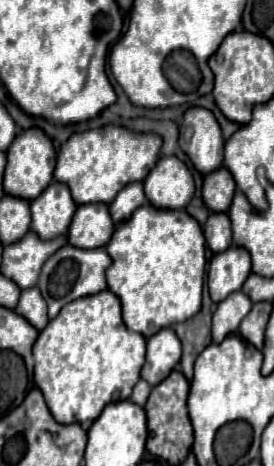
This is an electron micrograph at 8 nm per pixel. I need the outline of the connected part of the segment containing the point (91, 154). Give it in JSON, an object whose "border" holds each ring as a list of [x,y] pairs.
{"border":[[[104,126],[96,130],[86,130],[72,134],[58,152],[58,164],[54,170],[54,180],[64,182],[72,190],[76,204],[104,202],[110,204],[112,198],[132,182],[142,182],[158,160],[162,138],[156,134],[138,134],[120,126]]]}

